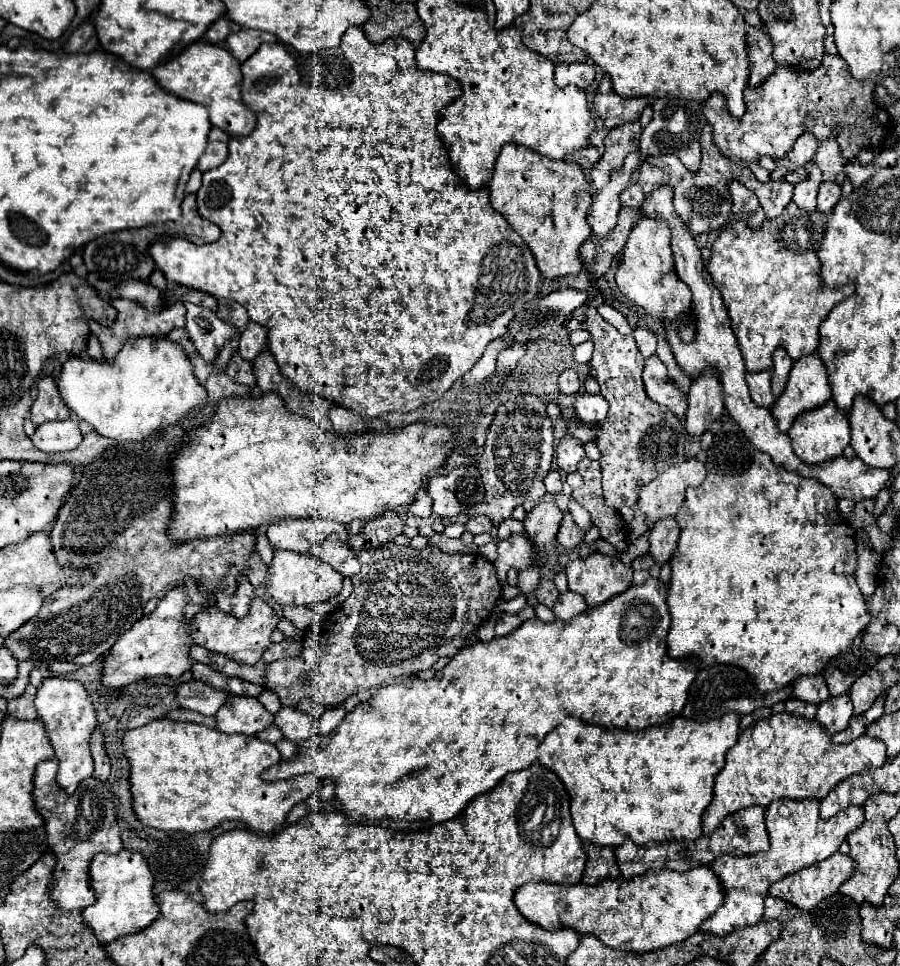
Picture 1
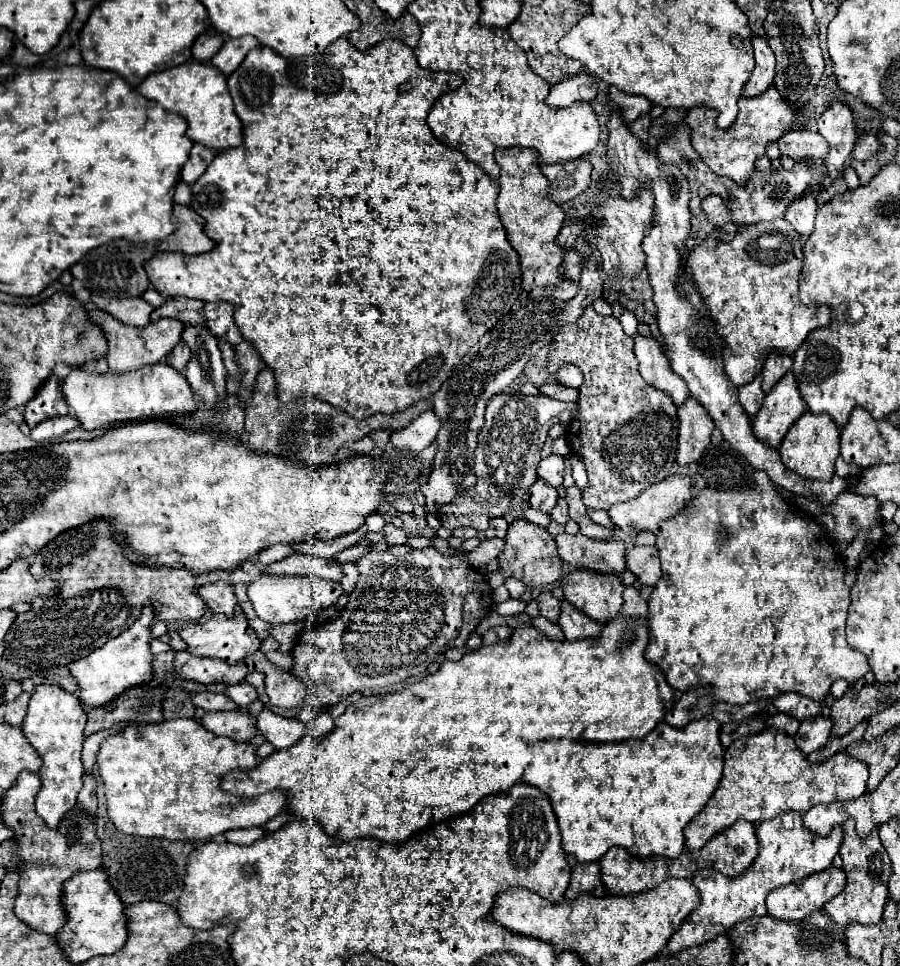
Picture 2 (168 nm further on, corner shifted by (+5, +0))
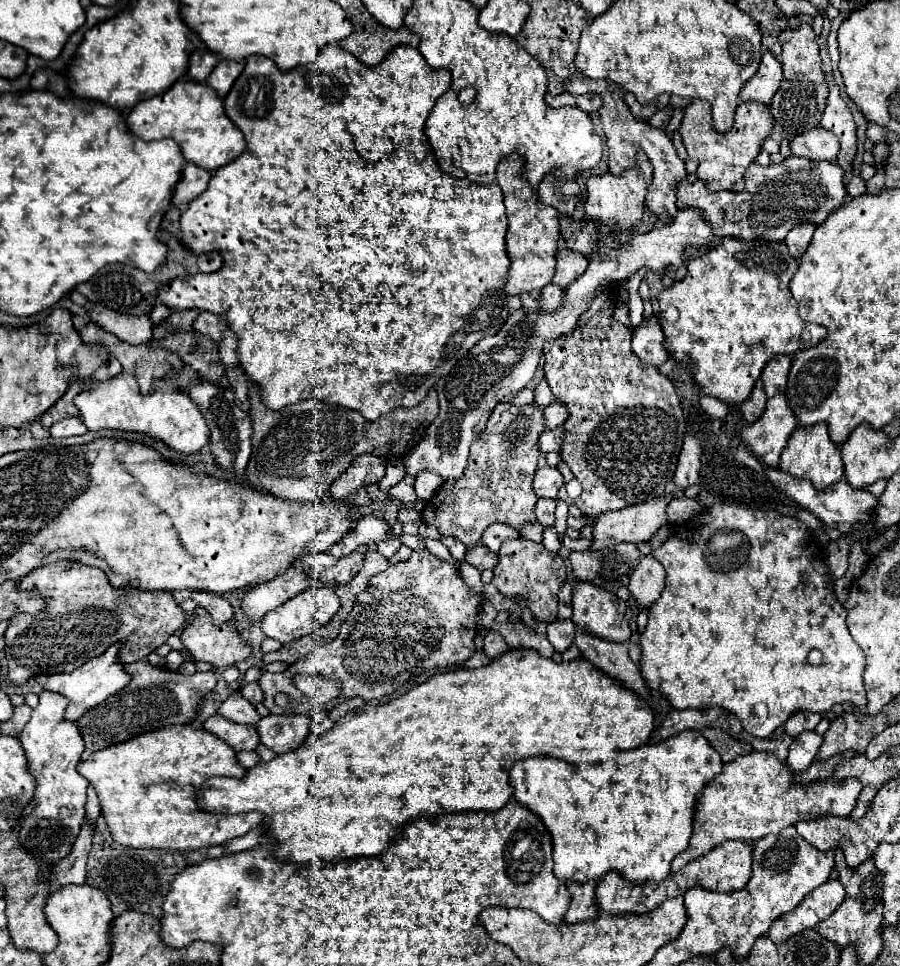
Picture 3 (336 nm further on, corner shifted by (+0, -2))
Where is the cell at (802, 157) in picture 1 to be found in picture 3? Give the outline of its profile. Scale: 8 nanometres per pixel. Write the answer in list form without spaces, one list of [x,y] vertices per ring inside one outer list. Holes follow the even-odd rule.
[[[811,128],[803,134],[797,134],[789,142],[793,156],[805,156],[811,160],[829,160],[833,162],[839,152],[839,140],[833,132],[823,128]]]

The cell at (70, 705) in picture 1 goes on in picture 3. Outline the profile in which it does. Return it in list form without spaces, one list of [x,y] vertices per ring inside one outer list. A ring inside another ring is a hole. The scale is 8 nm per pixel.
[[[43,690],[39,694],[39,704],[31,714],[31,720],[25,724],[19,740],[25,748],[25,756],[29,760],[29,770],[37,778],[35,800],[37,810],[31,812],[19,830],[19,840],[25,850],[41,856],[45,862],[57,864],[63,856],[69,854],[73,840],[77,838],[81,820],[85,816],[87,802],[87,786],[89,782],[81,778],[77,772],[77,764],[83,754],[83,740],[77,728],[77,722],[65,720],[65,708],[69,706],[69,698]]]

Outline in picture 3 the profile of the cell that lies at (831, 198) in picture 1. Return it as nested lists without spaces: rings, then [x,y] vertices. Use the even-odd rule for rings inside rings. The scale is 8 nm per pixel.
[[[859,176],[851,178],[851,182],[847,184],[847,200],[851,200],[853,196],[859,196],[863,192],[865,192],[865,182]]]

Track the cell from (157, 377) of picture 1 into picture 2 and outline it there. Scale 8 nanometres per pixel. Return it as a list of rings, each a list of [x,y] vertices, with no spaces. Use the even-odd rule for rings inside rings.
[[[166,362],[144,366],[142,370],[126,374],[96,374],[86,372],[82,368],[74,368],[70,376],[64,380],[62,392],[66,404],[78,416],[80,426],[88,432],[124,420],[140,420],[146,416],[162,414],[194,414],[196,410],[196,396],[190,390],[186,378]]]

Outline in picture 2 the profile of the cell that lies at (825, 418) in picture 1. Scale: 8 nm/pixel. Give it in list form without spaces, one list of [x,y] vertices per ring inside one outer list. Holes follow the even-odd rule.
[[[804,412],[788,430],[780,444],[780,458],[788,470],[798,476],[806,476],[810,480],[830,480],[834,476],[834,462],[838,458],[840,444],[840,428],[828,418],[828,414],[812,414]]]

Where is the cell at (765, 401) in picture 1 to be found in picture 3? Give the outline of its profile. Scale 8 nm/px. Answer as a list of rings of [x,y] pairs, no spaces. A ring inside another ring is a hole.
[[[757,380],[757,384],[755,384],[753,392],[749,394],[749,398],[739,406],[743,420],[745,420],[745,422],[755,422],[755,420],[759,420],[759,416],[761,416],[763,410],[765,410],[765,402],[767,402],[767,396],[765,396],[765,392],[763,392],[763,382]]]

